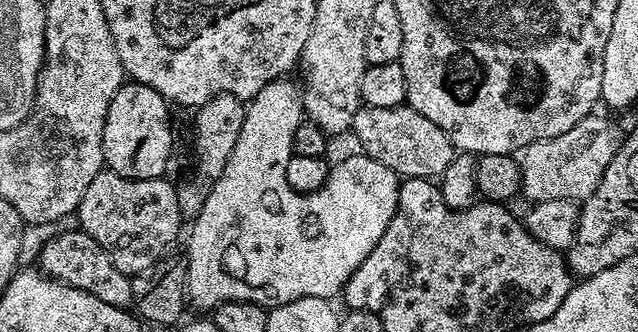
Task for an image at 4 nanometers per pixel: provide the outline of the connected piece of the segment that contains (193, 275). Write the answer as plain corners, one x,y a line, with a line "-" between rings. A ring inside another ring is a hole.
288,77
274,80
247,104
242,133
238,133
238,145
234,145
234,153
230,153
230,161
226,165
226,169
222,169
222,173
216,178
216,184
210,189
210,193
206,197
206,205
202,205
202,209
191,220
192,232
188,235
188,255
186,254
188,265
186,299
191,306
193,303
194,306
201,307
205,311
204,313
211,312
226,301
250,301
254,305
262,305
271,309
278,305
293,303
302,297
322,297
331,300
332,295
339,296
348,283
348,278
354,273
354,269
358,269
358,265
362,265
362,261
366,261
366,257
370,257
374,245
378,245
378,241
382,241
382,233
386,233
386,225
392,223
394,213
400,204
401,176
397,175
394,169
390,169
390,165
382,165
363,153
355,153
356,155
350,156
345,163
340,163
337,167
335,164
326,177
326,181
318,189
305,192
295,191
288,184
286,165
293,154
294,129
298,129
301,119
305,118
301,88
297,84
295,87
290,80
291,78

